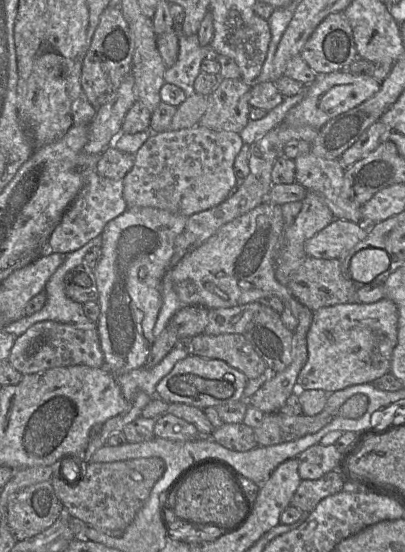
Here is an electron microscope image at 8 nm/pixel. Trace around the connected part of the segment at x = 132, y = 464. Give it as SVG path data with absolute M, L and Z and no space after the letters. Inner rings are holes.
M159 457L135 458L115 462L82 463L77 469L76 483L54 477L50 483L71 518L77 518L98 531L124 531L147 502L154 484L165 471Z

